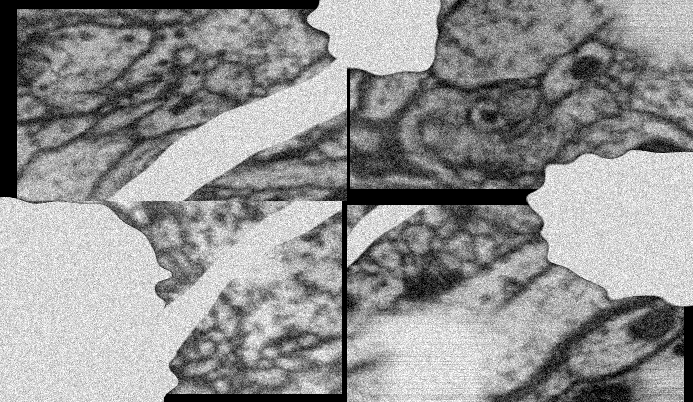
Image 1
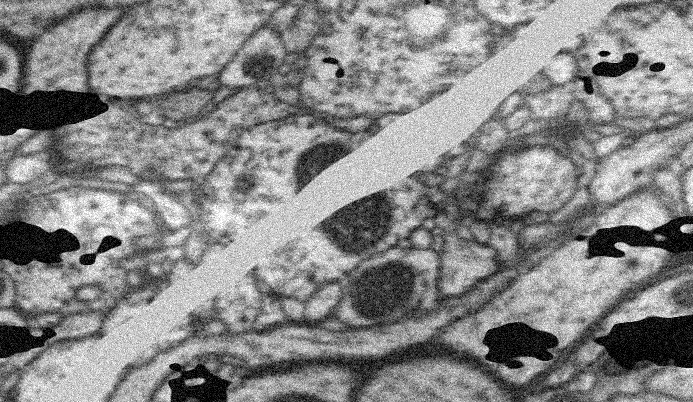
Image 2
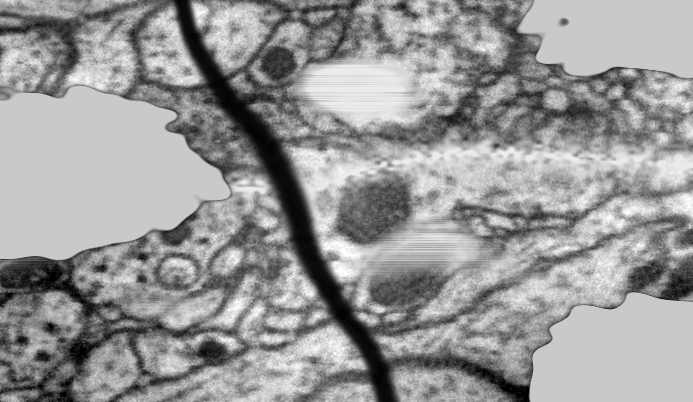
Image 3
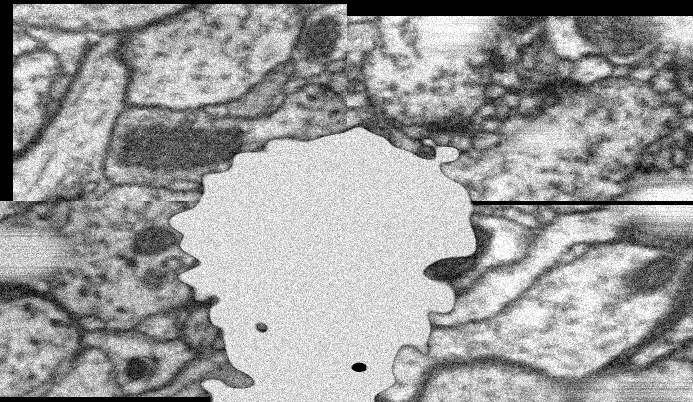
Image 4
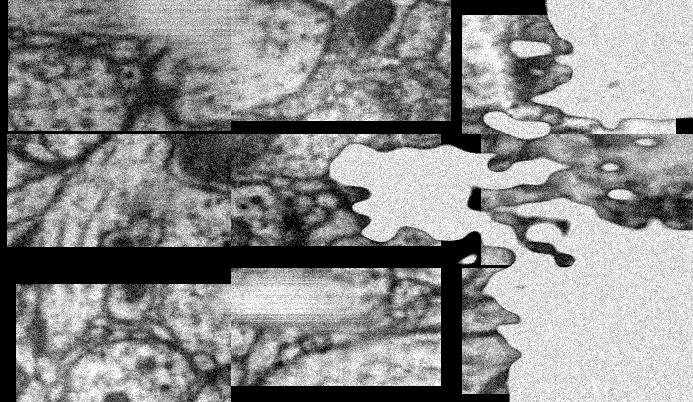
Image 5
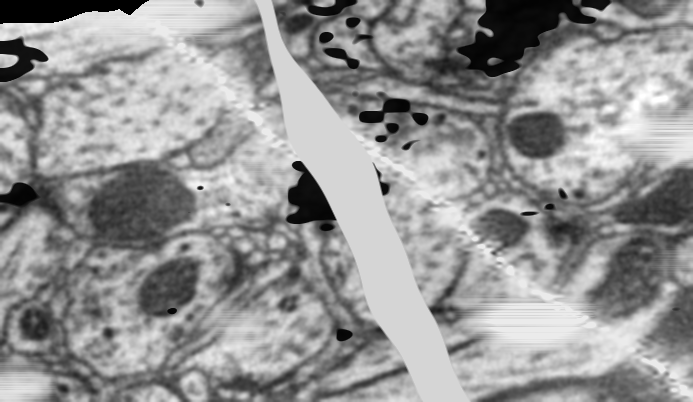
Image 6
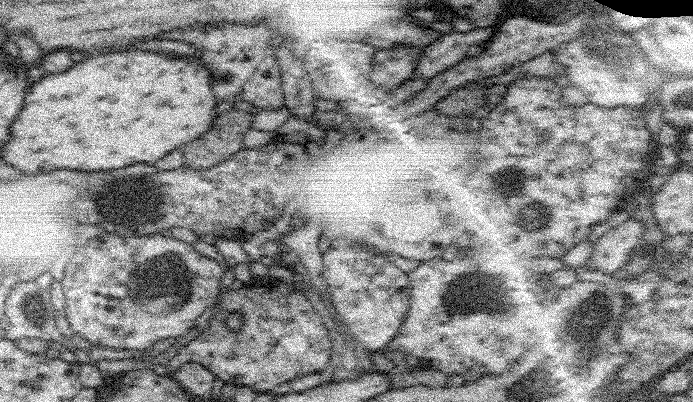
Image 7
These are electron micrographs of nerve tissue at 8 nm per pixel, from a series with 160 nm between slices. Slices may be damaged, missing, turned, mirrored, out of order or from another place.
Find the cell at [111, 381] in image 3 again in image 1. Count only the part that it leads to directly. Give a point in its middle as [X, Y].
[56, 180]

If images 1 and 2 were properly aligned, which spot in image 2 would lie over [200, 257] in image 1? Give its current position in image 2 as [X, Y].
[577, 70]

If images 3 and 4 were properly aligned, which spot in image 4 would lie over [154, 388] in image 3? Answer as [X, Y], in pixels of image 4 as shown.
[135, 391]

